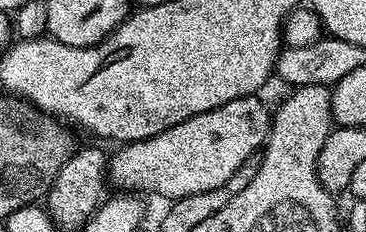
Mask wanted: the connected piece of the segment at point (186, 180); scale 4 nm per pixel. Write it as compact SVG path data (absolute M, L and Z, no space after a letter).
M245 95L236 101L228 101L228 105L212 109L208 113L196 113L196 117L188 117L188 121L180 121L180 125L172 125L172 129L164 129L164 133L128 143L117 148L115 155L108 159L108 179L115 188L126 193L143 193L151 191L154 195L163 195L166 201L183 199L192 193L208 193L212 189L220 189L240 165L255 158L261 152L267 135L270 134L271 108L261 103L258 95Z

